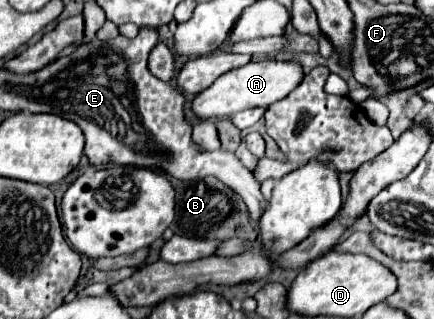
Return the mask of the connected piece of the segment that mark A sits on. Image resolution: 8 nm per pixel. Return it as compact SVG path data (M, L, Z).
M251 60L249 64L231 70L229 74L223 74L221 78L217 78L217 82L213 86L209 86L207 90L203 90L195 100L193 100L193 112L199 118L225 118L225 116L233 116L241 110L247 108L267 108L273 102L285 98L293 88L297 88L303 80L303 68L299 62L295 60L287 60L287 62L279 62L279 60Z

